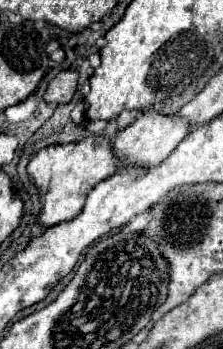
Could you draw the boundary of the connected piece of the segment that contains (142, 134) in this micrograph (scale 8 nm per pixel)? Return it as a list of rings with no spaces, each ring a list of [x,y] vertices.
[[[146,110],[136,118],[130,126],[120,130],[114,140],[114,152],[124,158],[124,164],[136,164],[136,166],[156,166],[158,162],[166,160],[172,150],[190,134],[190,124],[180,118],[176,112],[166,114],[162,110]]]

